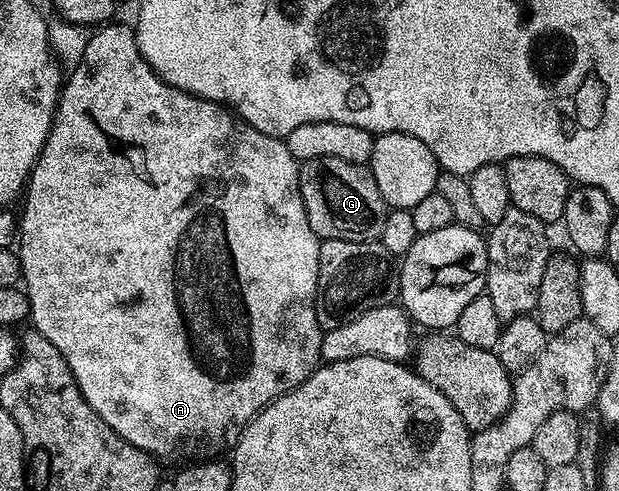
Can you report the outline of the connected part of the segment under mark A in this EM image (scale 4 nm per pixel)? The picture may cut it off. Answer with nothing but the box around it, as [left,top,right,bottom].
[16,22,324,466]

